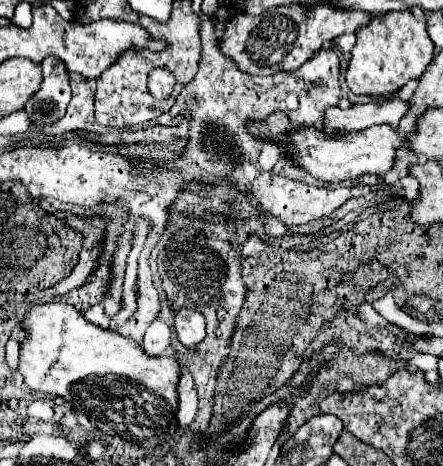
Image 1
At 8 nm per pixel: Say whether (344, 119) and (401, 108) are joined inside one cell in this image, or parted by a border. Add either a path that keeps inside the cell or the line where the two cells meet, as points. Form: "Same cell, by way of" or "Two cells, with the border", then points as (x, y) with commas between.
Same cell, by way of (372, 118)

